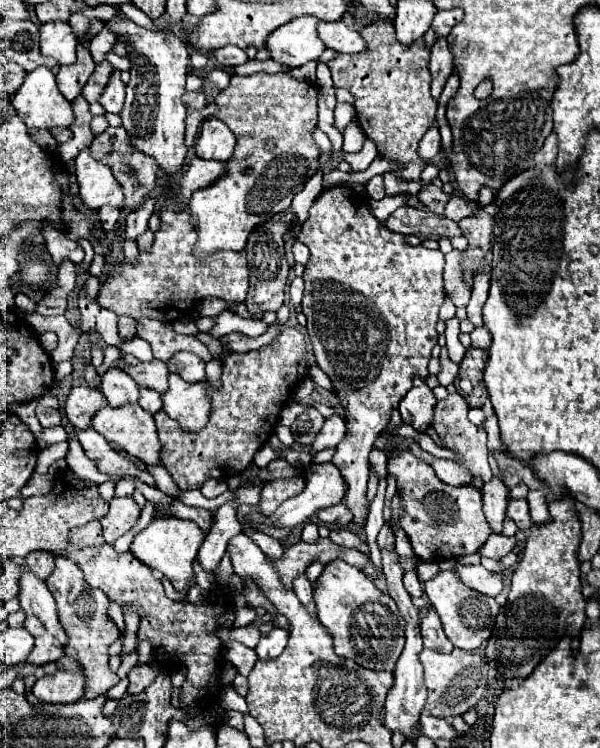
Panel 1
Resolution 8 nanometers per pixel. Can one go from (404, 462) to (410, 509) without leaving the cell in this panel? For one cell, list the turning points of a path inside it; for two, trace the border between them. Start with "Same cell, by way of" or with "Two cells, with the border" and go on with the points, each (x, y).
Same cell, by way of (408, 502)

